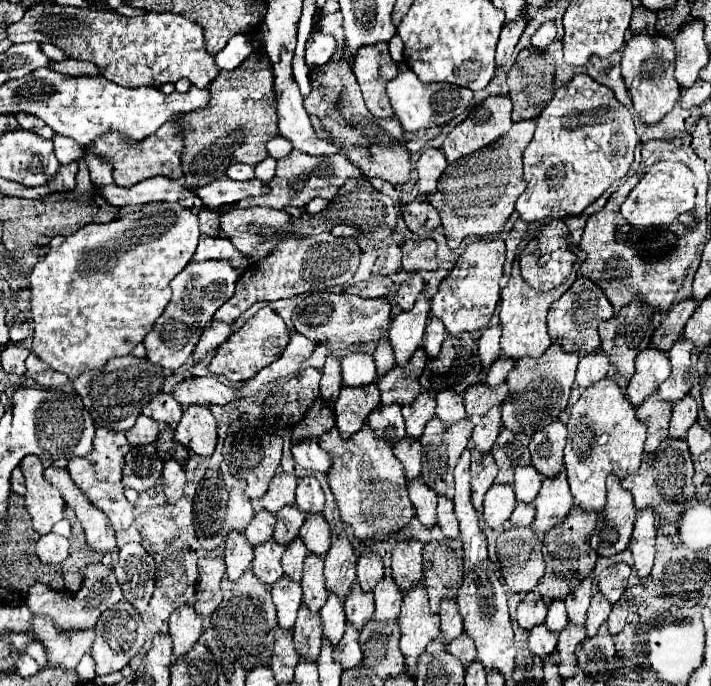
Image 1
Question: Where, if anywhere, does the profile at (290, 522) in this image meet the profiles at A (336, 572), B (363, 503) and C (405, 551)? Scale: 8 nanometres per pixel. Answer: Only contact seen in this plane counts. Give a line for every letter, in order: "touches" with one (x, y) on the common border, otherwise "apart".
A: apart
B: apart
C: apart

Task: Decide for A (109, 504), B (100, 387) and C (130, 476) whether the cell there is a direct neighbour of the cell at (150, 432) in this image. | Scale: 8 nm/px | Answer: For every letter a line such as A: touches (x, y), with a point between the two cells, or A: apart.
A: touches (128, 440)
B: touches (134, 423)
C: touches (142, 445)

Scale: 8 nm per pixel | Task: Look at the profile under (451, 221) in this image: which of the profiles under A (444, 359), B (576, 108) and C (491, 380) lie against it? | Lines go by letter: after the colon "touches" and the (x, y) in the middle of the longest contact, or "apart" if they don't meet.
A: apart
B: touches (522, 166)
C: apart

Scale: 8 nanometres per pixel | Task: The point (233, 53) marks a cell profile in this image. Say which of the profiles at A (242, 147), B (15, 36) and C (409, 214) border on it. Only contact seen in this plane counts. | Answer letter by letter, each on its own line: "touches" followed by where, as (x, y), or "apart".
A: touches (239, 64)
B: touches (216, 63)
C: apart

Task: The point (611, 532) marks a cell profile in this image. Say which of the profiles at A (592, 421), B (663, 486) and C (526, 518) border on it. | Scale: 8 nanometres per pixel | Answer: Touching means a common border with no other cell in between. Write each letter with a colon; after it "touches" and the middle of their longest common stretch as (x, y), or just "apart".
A: touches (605, 489)
B: touches (630, 494)
C: apart

